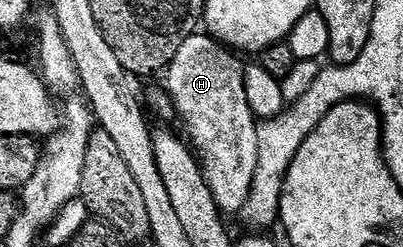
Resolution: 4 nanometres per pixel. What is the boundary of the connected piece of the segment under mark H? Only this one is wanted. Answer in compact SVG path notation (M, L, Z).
M195 34L186 39L180 50L176 50L176 58L172 58L164 73L164 87L174 102L174 111L180 120L182 116L190 131L189 143L200 153L202 173L216 198L218 209L224 214L241 213L244 202L248 202L250 197L252 178L256 178L258 165L259 121L248 106L248 93L244 88L246 68L233 55L237 56L225 43L215 40L213 35Z

